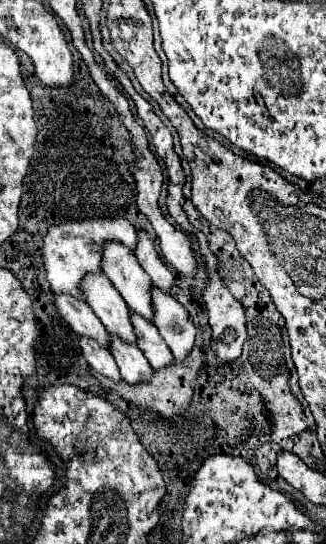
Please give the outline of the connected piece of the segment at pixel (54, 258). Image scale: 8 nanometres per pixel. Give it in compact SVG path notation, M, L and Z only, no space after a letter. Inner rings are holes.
M84 219L50 227L50 233L44 239L44 267L52 291L56 295L70 295L78 301L86 301L80 285L86 275L102 273L102 251L108 241L118 241L134 253L138 245L138 231L126 219Z

